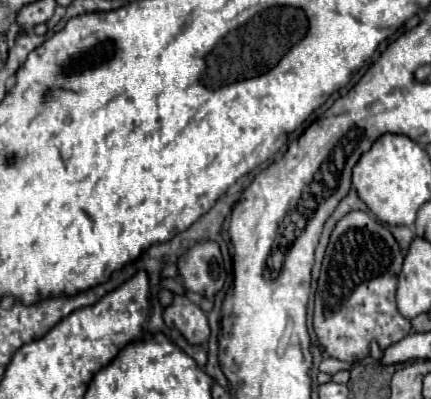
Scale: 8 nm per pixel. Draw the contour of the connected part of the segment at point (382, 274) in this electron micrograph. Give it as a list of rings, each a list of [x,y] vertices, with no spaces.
[[[349,212],[343,216],[329,240],[323,260],[319,286],[315,294],[313,328],[323,352],[329,358],[355,362],[369,356],[369,344],[375,336],[389,336],[389,346],[411,334],[407,318],[399,316],[395,306],[397,272],[401,272],[403,254],[393,234],[367,212]]]

